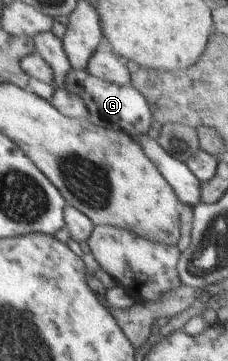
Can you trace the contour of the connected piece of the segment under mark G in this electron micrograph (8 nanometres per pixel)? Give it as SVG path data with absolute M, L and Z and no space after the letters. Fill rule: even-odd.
M92 74L81 76L84 92L81 97L88 107L88 120L92 124L107 126L128 133L131 137L144 136L154 120L151 107L148 106L145 96L130 85L118 85L100 80Z

